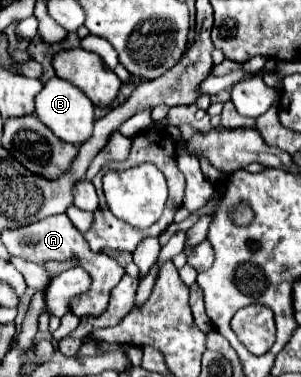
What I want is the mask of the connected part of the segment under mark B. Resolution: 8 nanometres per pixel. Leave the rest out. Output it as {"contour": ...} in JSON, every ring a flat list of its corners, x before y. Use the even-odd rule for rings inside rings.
{"contour":[[59,77,49,79,35,99,35,113,39,121,45,123,59,139,73,145,81,145,91,137,93,123,95,123,93,111,95,111,95,105,87,99,87,95,79,87,73,87,69,81,63,81]]}

